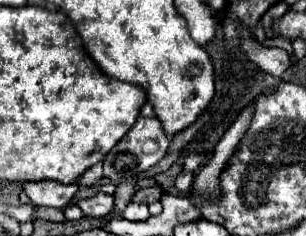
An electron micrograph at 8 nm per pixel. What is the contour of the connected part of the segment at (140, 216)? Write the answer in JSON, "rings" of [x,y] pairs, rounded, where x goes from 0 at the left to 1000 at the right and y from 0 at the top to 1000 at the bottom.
{"rings":[[[425,856],[412,873],[412,890],[399,898],[399,915],[412,932],[477,932],[490,907],[484,907],[484,873],[477,864],[444,864],[444,856]]]}

